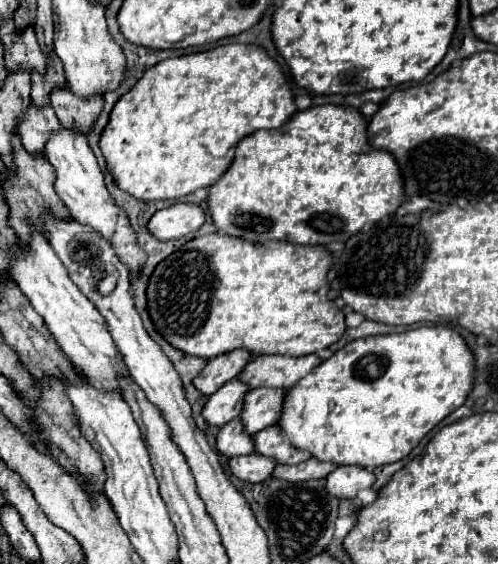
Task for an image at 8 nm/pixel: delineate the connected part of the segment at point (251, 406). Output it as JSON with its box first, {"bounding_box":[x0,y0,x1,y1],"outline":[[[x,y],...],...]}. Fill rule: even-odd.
{"bounding_box":[241,389,283,435],"outline":[[[253,389],[245,395],[243,411],[241,411],[241,423],[245,433],[253,435],[265,427],[271,427],[277,423],[277,415],[281,413],[283,403],[283,389]]]}

